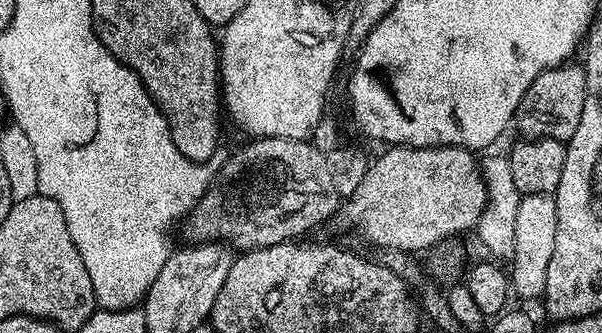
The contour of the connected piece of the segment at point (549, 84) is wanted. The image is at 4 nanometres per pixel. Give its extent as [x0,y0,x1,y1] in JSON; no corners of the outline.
[514,64,586,140]

